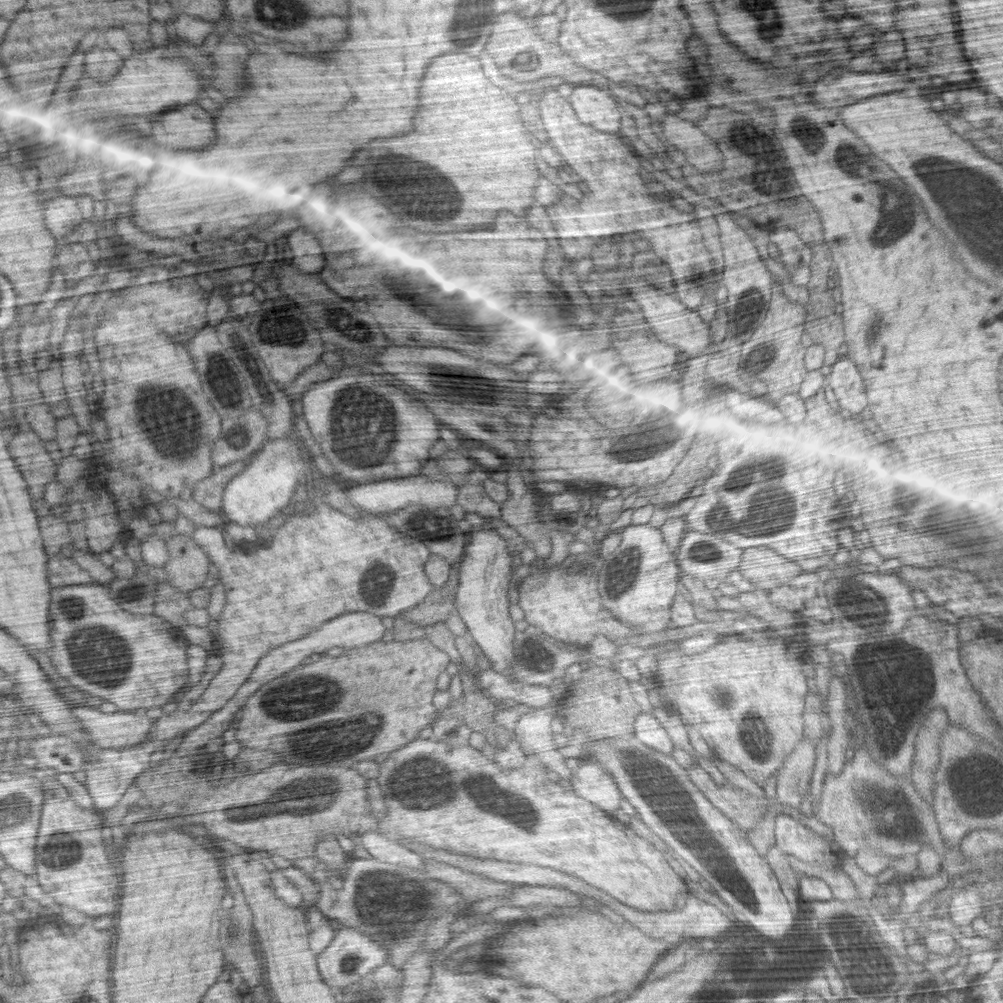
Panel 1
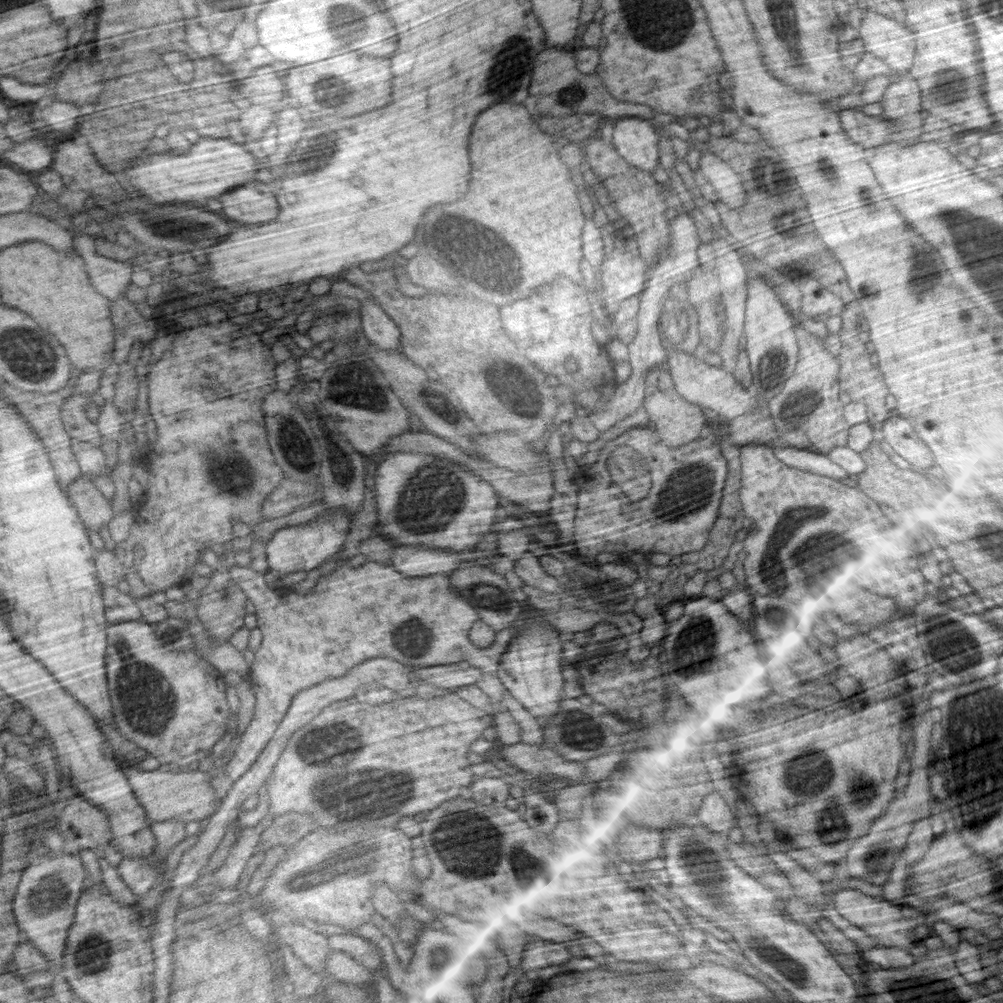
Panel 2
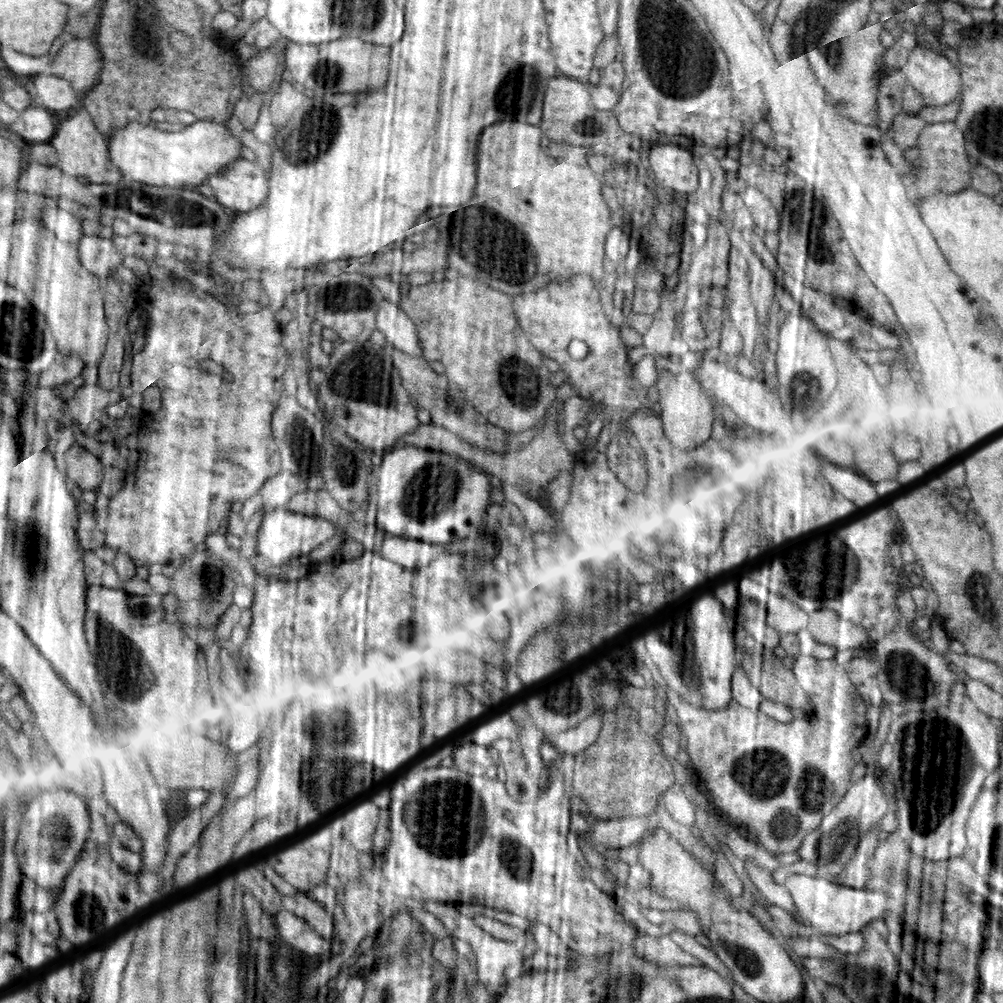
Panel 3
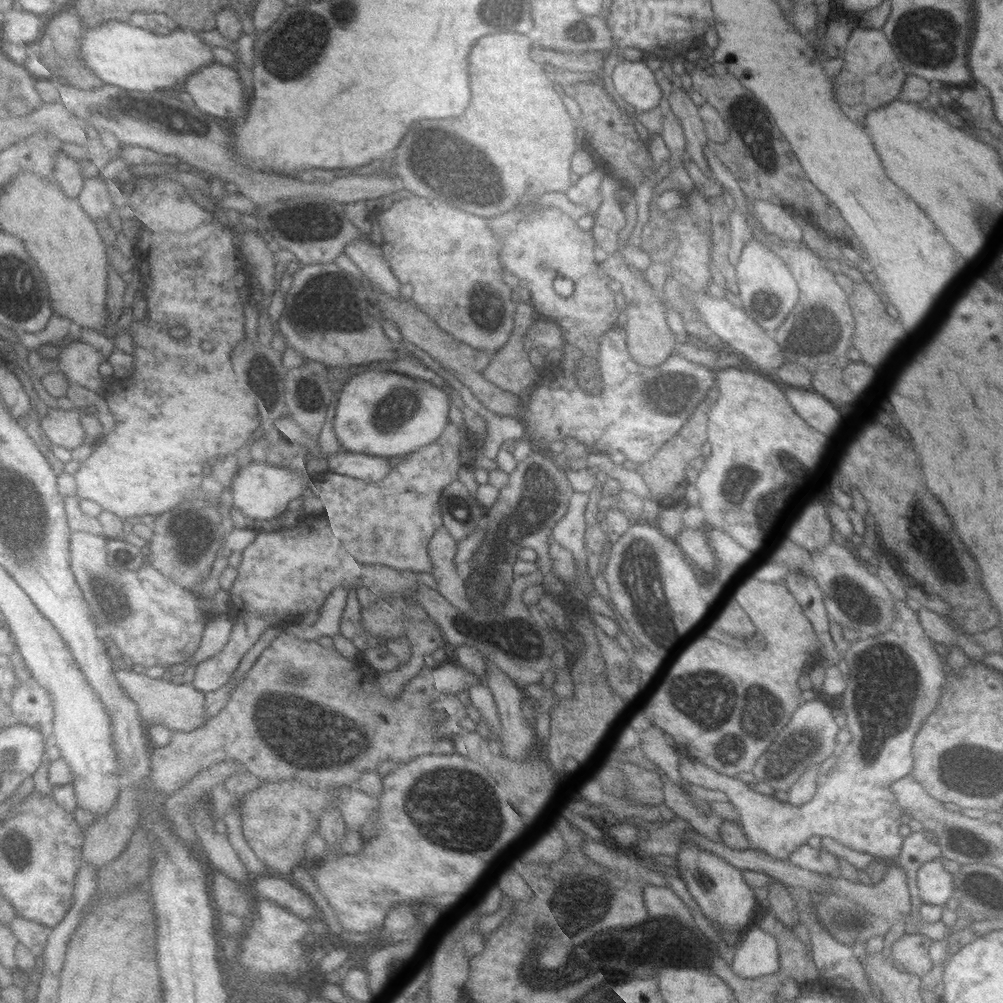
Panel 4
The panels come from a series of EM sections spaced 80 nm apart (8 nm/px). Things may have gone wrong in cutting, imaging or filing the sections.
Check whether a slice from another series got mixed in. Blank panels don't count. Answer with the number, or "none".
none

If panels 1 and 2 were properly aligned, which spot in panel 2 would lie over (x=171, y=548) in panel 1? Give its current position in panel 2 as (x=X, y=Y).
(x=218, y=587)

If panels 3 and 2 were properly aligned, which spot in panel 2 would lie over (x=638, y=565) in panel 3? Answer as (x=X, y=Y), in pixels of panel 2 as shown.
(x=630, y=573)

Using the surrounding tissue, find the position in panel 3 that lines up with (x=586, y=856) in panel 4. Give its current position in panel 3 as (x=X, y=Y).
(x=636, y=940)

